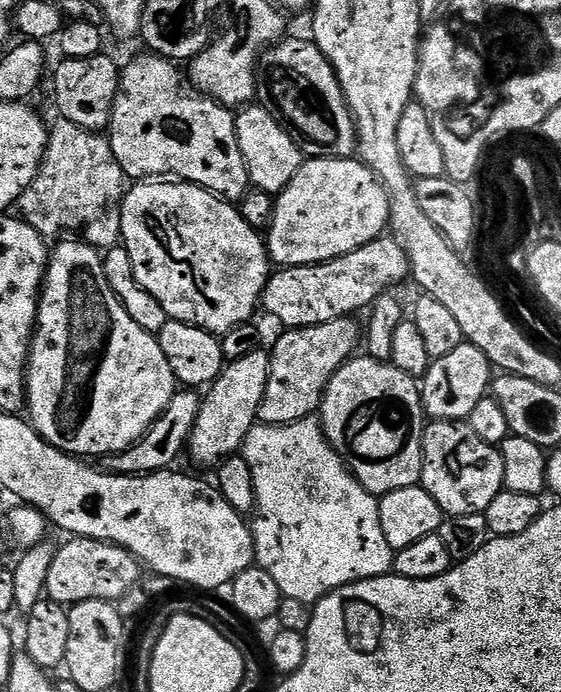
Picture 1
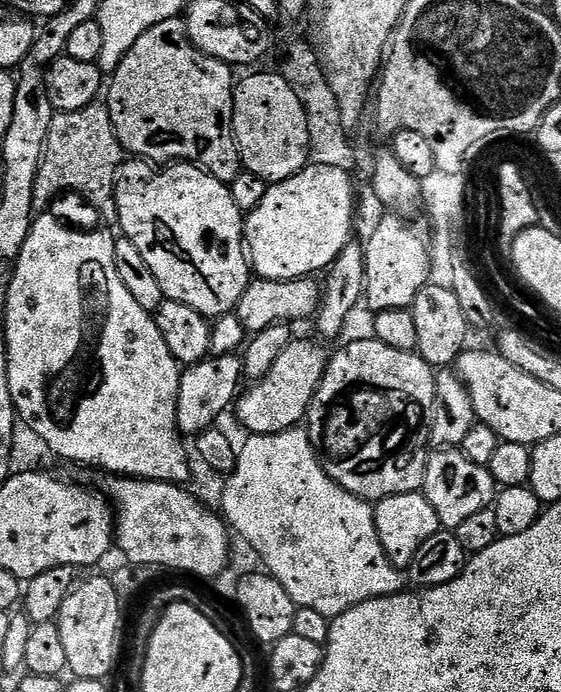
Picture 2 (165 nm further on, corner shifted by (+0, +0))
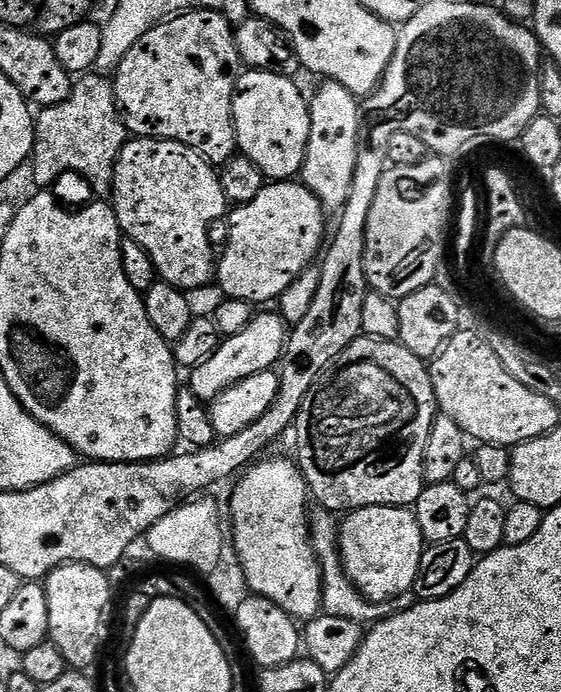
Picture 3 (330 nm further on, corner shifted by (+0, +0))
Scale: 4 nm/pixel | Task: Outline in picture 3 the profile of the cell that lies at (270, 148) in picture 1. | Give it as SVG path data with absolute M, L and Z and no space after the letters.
M244 70L236 77L236 89L232 95L232 121L239 155L250 158L258 170L272 182L288 182L299 177L300 167L306 158L306 146L310 142L309 101L300 93L297 81L291 76L280 76L277 72Z

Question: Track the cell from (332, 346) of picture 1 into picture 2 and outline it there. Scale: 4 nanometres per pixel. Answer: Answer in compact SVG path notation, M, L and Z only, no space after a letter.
M293 338L286 350L278 354L274 367L266 378L255 381L252 389L235 401L234 413L245 428L245 433L257 436L258 434L278 434L282 430L297 427L307 417L308 407L312 404L314 394L328 368L329 353L323 352L312 340Z

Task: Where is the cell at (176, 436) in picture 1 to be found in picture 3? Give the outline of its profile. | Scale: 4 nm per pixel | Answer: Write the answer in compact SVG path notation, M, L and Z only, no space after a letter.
M275 311L253 315L246 330L238 330L238 334L221 339L219 348L210 358L206 358L197 368L187 373L187 391L205 402L210 402L222 394L230 386L250 378L254 374L275 369L280 363L280 355L284 353L286 343L286 325L284 319Z

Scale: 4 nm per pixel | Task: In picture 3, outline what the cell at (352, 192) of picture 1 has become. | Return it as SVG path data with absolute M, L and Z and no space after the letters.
M268 182L249 204L233 207L227 213L228 241L224 244L224 257L219 257L214 268L214 280L230 300L247 300L253 306L264 304L267 300L279 301L280 296L294 282L298 273L313 263L321 251L320 242L324 234L326 214L316 195L302 182Z

